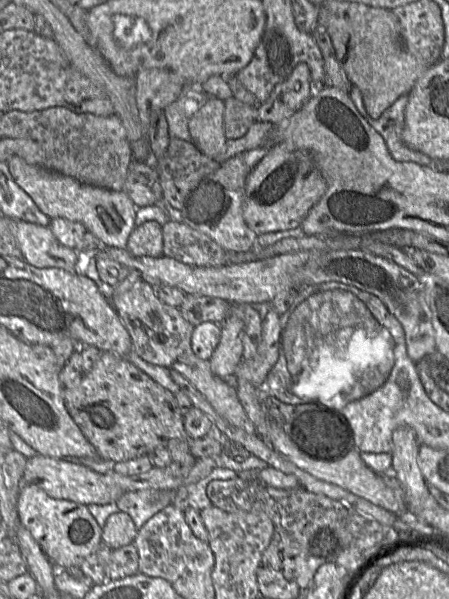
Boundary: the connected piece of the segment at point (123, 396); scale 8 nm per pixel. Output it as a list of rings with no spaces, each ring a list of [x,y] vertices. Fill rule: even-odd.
[[[101,352],[91,370],[81,376],[71,388],[63,390],[67,411],[99,456],[108,462],[124,462],[149,454],[159,447],[167,447],[172,439],[186,439],[191,454],[196,458],[213,457],[217,460],[223,444],[211,437],[193,439],[186,432],[174,394],[137,368],[127,359],[112,352]]]

